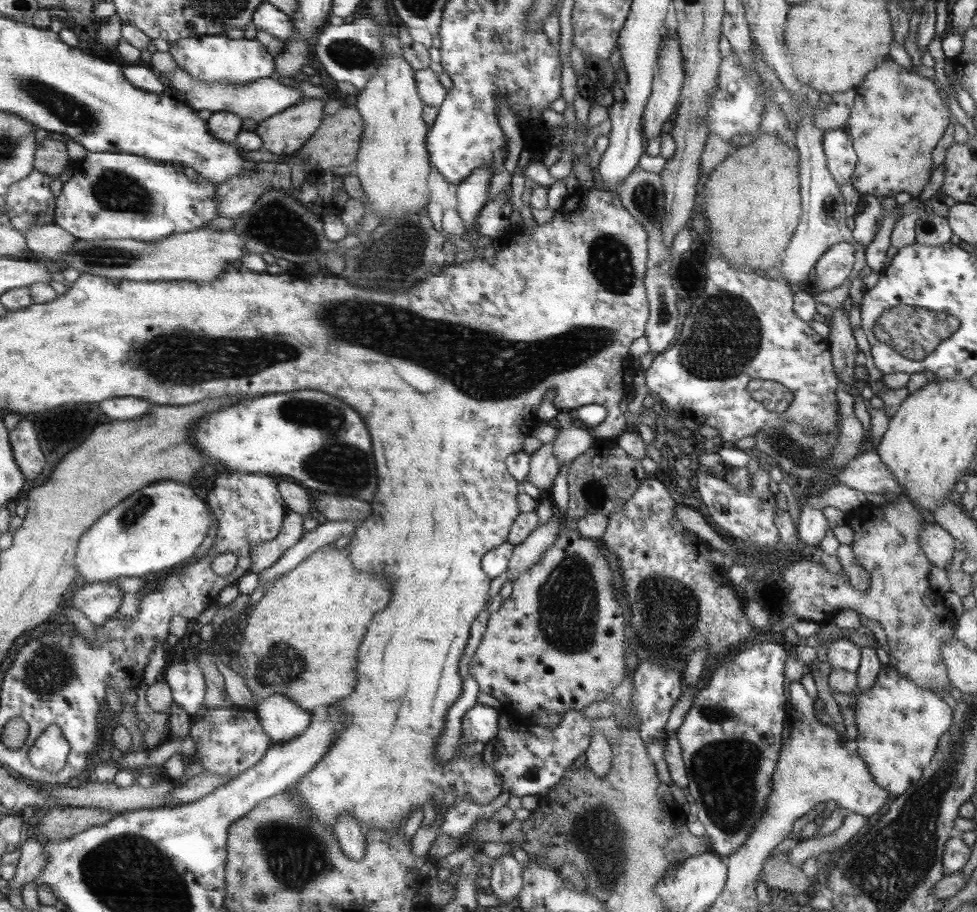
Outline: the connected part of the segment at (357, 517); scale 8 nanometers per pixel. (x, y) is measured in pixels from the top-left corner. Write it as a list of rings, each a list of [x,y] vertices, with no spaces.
[[[325,494],[321,499],[324,520],[338,522],[354,522],[356,528],[371,515],[371,503],[358,500],[355,496],[334,496]]]

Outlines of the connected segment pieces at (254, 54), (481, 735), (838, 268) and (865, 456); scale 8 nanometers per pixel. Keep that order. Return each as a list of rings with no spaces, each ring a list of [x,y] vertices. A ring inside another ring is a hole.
[[[224,35],[188,37],[170,44],[170,54],[179,68],[200,83],[244,85],[273,76],[275,58],[256,39],[230,39]]]
[[[476,703],[462,717],[463,742],[484,742],[488,743],[498,734],[498,712],[494,707],[484,706]]]
[[[849,242],[832,245],[815,264],[818,288],[832,290],[846,281],[854,264],[854,246]]]
[[[862,451],[846,467],[836,472],[834,483],[845,484],[858,492],[903,494],[903,486],[895,480],[876,451]]]

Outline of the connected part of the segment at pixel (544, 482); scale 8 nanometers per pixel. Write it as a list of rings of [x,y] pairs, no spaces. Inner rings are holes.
[[[554,441],[543,444],[530,459],[528,482],[540,490],[553,486],[554,478],[561,468],[561,460],[554,454]]]

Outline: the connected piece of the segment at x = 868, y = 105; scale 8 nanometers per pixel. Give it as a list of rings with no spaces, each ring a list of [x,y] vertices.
[[[891,59],[889,61],[870,72],[872,78],[864,80],[860,88],[855,90],[854,108],[846,126],[857,154],[857,163],[850,181],[861,195],[872,194],[891,201],[897,194],[906,192],[913,199],[917,199],[935,170],[932,151],[953,121],[953,117],[945,100],[938,93],[937,82],[934,79],[920,78],[916,74],[910,74],[911,72],[896,74],[894,62]]]

